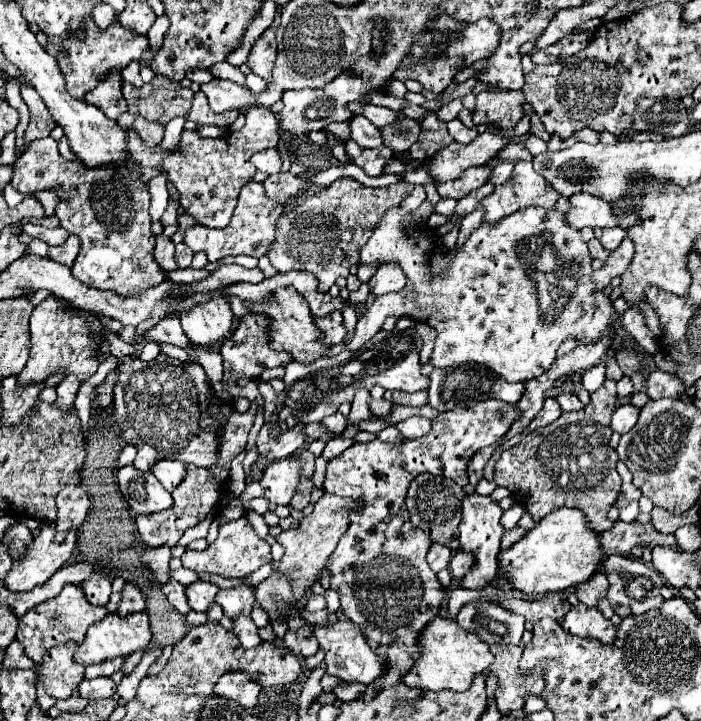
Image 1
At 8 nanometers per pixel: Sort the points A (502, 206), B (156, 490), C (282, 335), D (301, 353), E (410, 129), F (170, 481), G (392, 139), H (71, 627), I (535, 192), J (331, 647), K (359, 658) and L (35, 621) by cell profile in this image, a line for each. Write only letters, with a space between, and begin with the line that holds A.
A I
B
C D
E G
F
H L
J K

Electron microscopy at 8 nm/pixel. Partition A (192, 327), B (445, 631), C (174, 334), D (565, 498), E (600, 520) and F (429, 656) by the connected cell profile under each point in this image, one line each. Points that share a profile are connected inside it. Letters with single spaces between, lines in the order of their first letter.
A
B F
C
D E

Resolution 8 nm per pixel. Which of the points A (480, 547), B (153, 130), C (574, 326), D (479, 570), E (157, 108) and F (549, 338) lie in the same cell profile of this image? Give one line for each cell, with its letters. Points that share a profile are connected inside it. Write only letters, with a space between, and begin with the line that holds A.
A D
B
C F
E

